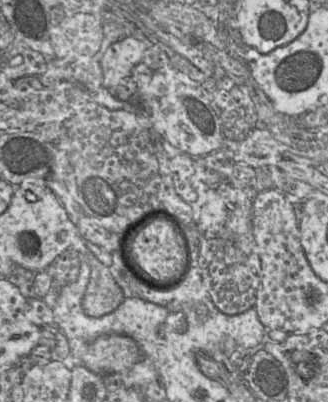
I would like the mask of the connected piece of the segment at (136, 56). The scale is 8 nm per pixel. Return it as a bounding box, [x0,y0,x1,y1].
[100,36,145,89]

